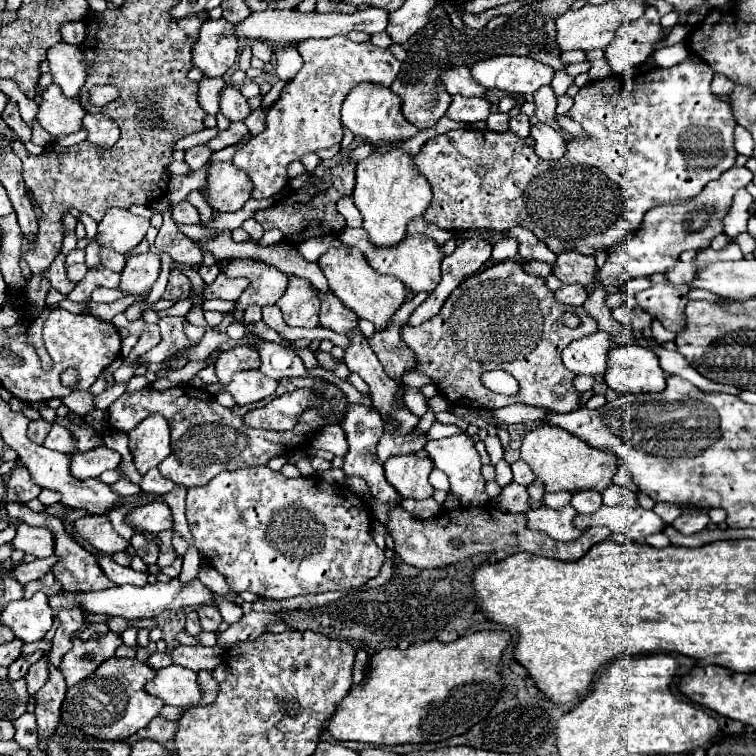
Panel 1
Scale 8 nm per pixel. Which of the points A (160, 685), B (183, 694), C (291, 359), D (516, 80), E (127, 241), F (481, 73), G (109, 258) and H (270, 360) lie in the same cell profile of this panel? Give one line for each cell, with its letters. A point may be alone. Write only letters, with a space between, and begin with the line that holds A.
A B
C H
D F
E
G

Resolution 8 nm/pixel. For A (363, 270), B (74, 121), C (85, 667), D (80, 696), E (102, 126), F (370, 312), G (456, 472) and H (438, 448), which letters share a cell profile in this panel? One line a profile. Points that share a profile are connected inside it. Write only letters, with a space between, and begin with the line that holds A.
A F
B
C
D
E
G H

